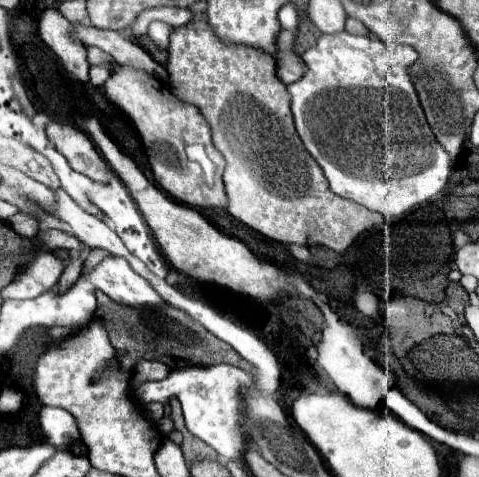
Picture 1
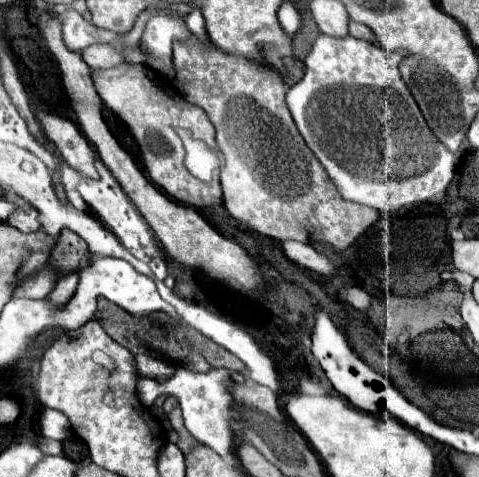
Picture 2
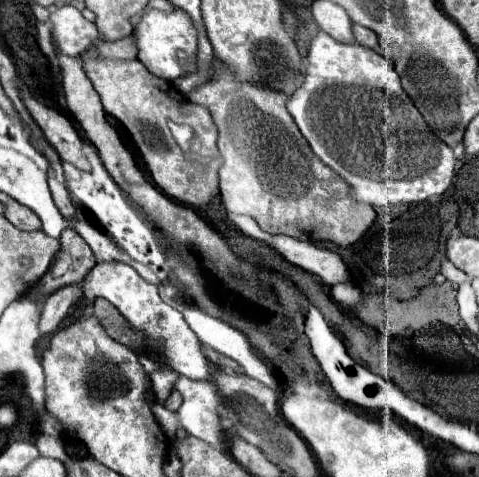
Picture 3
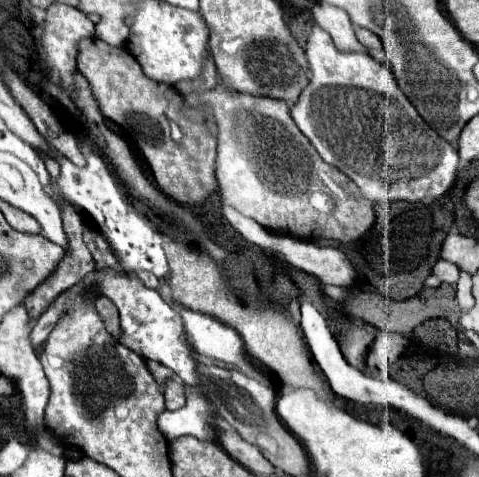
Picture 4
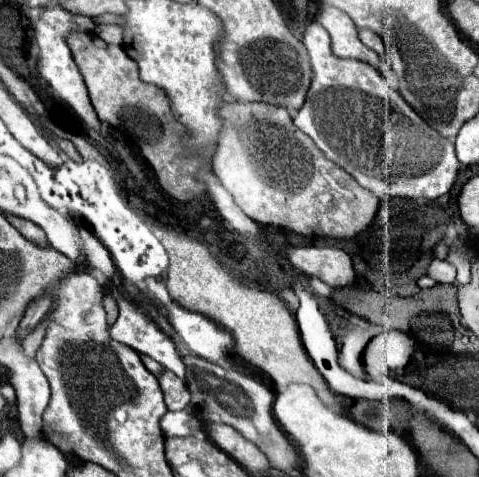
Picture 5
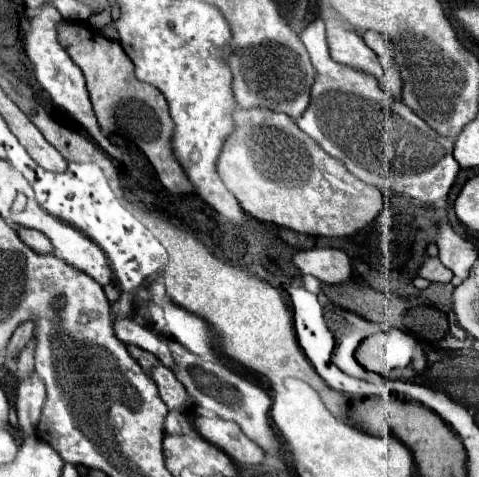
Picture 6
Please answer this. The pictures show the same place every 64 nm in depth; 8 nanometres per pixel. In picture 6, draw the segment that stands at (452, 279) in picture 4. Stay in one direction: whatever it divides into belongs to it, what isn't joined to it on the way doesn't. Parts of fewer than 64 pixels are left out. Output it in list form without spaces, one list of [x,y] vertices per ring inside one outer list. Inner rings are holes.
[[[424,258],[424,262],[418,268],[418,276],[430,282],[450,282],[454,274],[446,266],[442,266],[438,258]]]

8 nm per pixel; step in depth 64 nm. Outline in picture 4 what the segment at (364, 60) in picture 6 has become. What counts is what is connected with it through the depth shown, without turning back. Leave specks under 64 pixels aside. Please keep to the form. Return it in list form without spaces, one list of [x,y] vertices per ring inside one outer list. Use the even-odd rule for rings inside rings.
[[[320,2],[314,6],[312,14],[316,24],[320,24],[320,28],[332,36],[334,46],[340,52],[366,52],[366,48],[356,40],[350,16],[342,8]]]

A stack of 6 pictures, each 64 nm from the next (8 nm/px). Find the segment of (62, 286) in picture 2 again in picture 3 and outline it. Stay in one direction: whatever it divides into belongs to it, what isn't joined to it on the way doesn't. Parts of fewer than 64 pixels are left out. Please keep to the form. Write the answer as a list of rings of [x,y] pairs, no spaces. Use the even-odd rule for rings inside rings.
[[[70,284],[54,294],[50,294],[42,306],[42,318],[40,318],[40,334],[52,334],[62,320],[68,316],[70,308],[80,300],[80,284]]]

